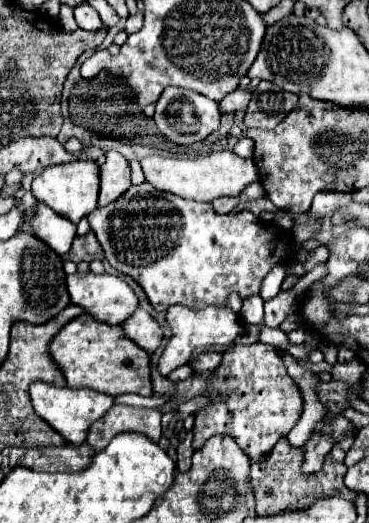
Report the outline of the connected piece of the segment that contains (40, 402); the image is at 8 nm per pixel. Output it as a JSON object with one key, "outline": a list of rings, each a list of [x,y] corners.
{"outline":[[[35,381],[29,387],[29,395],[31,395],[31,403],[35,407],[35,413],[39,417],[43,417],[71,445],[81,445],[87,437],[89,425],[93,421],[97,421],[99,417],[103,417],[115,403],[111,395],[105,395],[105,393],[99,393],[93,389],[69,389],[69,387],[59,389],[59,387],[41,383],[41,381]]]}

